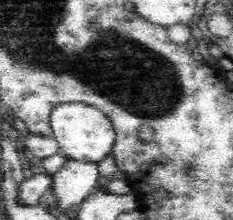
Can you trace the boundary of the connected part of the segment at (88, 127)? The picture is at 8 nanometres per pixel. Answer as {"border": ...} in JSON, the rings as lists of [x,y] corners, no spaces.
{"border":[[[85,103],[59,104],[51,112],[50,125],[52,136],[61,145],[63,155],[73,160],[98,163],[112,152],[116,141],[116,130],[109,117]]]}

